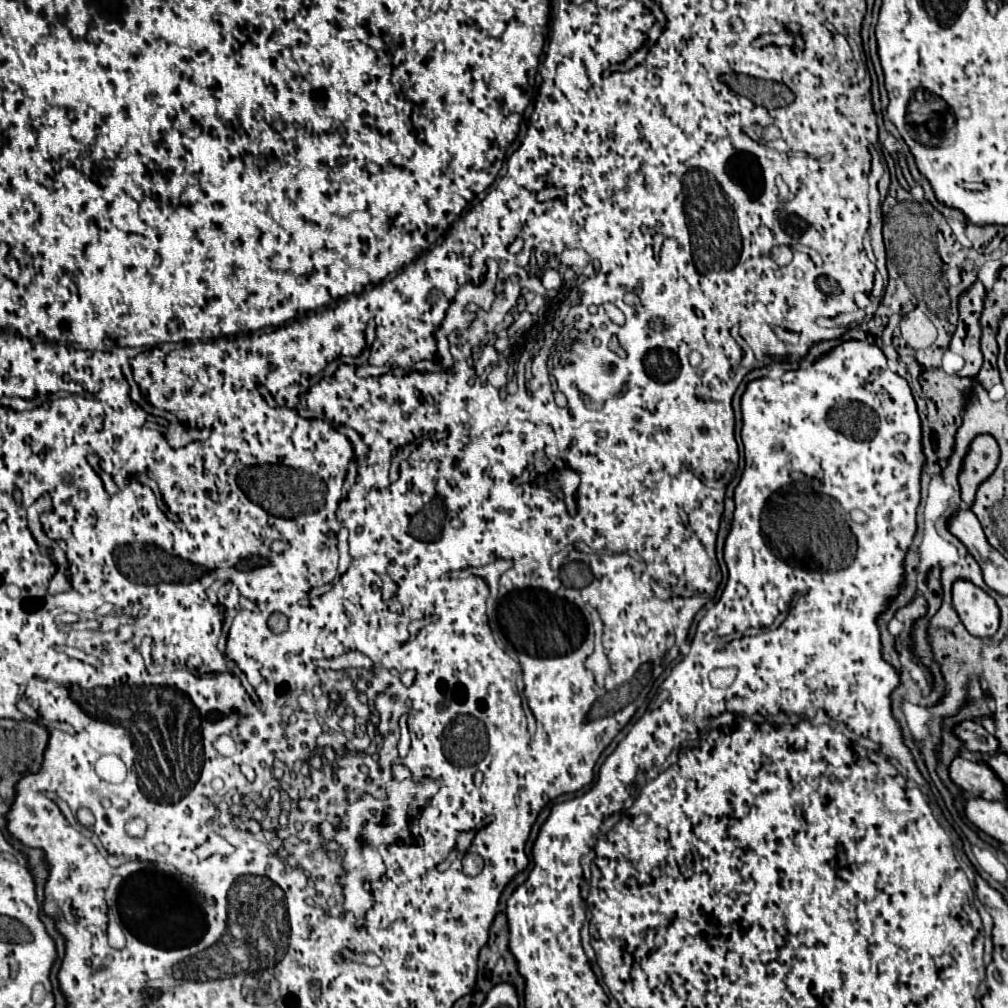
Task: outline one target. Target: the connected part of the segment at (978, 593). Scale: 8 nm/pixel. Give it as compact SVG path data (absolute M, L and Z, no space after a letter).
M958 581L954 583L952 599L968 633L984 639L998 631L1000 609L996 601L980 587L970 585L970 581Z

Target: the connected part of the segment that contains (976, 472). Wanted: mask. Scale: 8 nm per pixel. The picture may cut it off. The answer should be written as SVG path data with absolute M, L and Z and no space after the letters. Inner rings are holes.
M976 437L972 441L972 449L966 455L960 471L960 495L962 501L972 507L974 495L980 483L984 483L996 469L1000 461L1000 447L992 437Z

